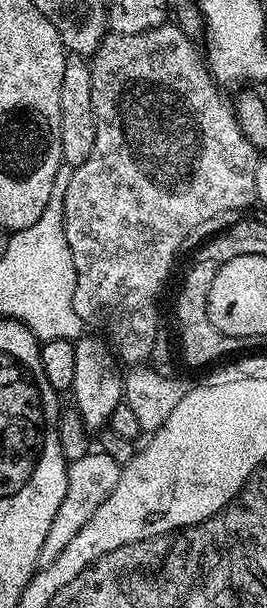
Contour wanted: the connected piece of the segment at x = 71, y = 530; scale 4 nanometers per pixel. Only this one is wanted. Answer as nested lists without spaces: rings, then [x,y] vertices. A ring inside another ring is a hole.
[[[90,450],[86,456],[78,460],[70,460],[67,464],[67,494],[63,494],[63,502],[59,504],[59,511],[55,514],[55,522],[51,522],[51,530],[47,530],[47,538],[43,548],[39,550],[37,568],[51,566],[67,550],[67,542],[83,530],[83,526],[99,510],[99,506],[115,490],[121,477],[122,464],[115,462],[109,454],[100,450]]]

